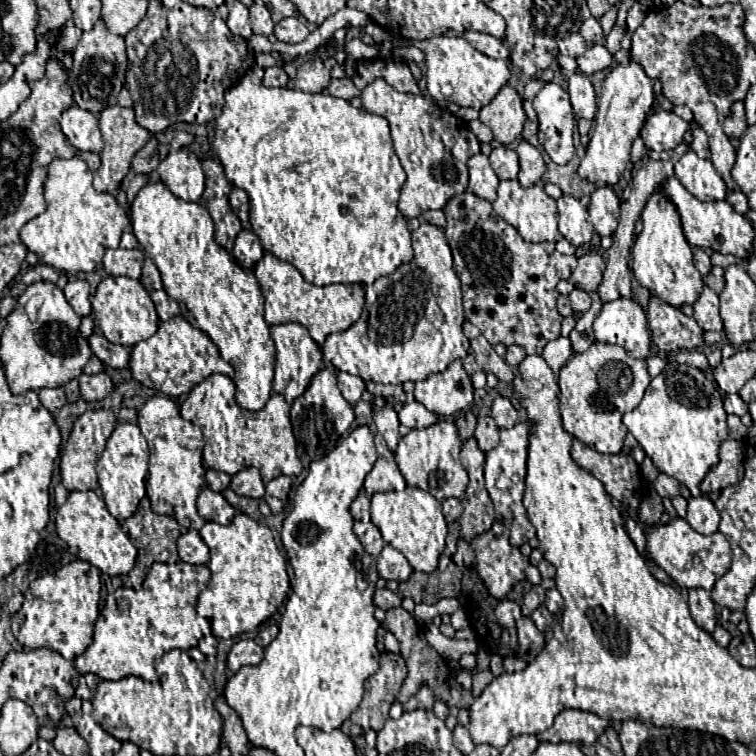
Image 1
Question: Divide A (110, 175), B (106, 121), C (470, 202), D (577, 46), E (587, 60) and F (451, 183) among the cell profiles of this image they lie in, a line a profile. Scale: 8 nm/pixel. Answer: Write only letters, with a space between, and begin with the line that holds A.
A B
C
D
E
F

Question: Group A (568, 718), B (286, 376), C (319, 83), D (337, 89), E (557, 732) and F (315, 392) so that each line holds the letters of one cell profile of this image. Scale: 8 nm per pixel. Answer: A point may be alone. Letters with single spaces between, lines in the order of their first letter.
A E
B
C
D
F

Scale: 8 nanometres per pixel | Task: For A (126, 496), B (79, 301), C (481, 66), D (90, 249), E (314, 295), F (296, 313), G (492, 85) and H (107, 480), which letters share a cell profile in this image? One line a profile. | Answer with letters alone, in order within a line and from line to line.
A H
B
C G
D
E F

